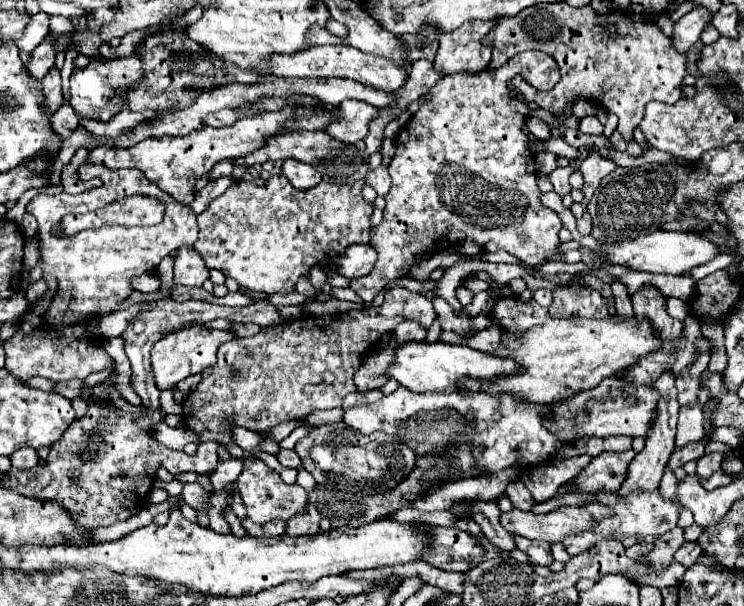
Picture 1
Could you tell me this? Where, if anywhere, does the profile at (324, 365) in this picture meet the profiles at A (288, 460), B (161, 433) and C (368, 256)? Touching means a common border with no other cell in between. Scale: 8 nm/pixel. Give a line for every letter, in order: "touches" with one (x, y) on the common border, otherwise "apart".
A: apart
B: touches (193, 431)
C: apart

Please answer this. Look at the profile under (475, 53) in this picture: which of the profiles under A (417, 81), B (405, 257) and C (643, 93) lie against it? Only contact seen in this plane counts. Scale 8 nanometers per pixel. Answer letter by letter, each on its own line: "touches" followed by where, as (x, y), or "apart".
A: touches (436, 69)
B: touches (466, 72)
C: touches (488, 45)

